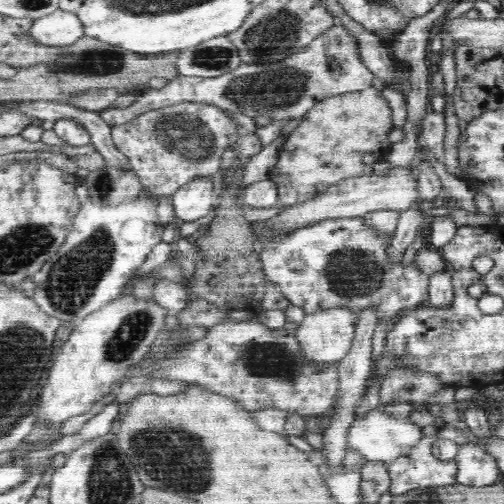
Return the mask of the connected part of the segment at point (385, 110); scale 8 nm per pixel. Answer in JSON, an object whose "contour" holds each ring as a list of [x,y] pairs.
{"contour":[[[374,87],[346,92],[317,102],[316,106],[299,121],[296,130],[286,138],[278,153],[277,163],[269,172],[269,179],[278,187],[280,204],[289,207],[300,202],[308,202],[312,196],[340,180],[372,174],[373,166],[364,165],[364,154],[371,152],[377,158],[384,157],[393,145],[388,139],[388,134],[395,126],[386,97],[382,95],[381,90]]]}

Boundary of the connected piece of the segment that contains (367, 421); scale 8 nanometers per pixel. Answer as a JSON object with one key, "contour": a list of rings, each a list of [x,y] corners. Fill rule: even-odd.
{"contour":[[[374,408],[352,420],[352,426],[348,430],[348,446],[360,451],[367,462],[388,463],[402,455],[408,455],[412,446],[416,446],[416,442],[420,442],[422,437],[422,427],[416,426],[408,417],[395,417]]]}

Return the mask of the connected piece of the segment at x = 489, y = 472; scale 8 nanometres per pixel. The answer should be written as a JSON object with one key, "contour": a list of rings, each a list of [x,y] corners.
{"contour":[[[468,442],[468,444],[460,445],[457,448],[456,457],[453,459],[458,466],[457,482],[466,486],[485,487],[503,479],[498,473],[497,461],[491,458],[485,448],[480,444]]]}

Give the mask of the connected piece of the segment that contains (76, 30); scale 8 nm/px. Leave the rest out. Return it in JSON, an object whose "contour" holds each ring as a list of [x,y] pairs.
{"contour":[[[55,10],[52,14],[32,21],[30,37],[38,44],[49,47],[64,47],[85,37],[84,25],[76,14]]]}

